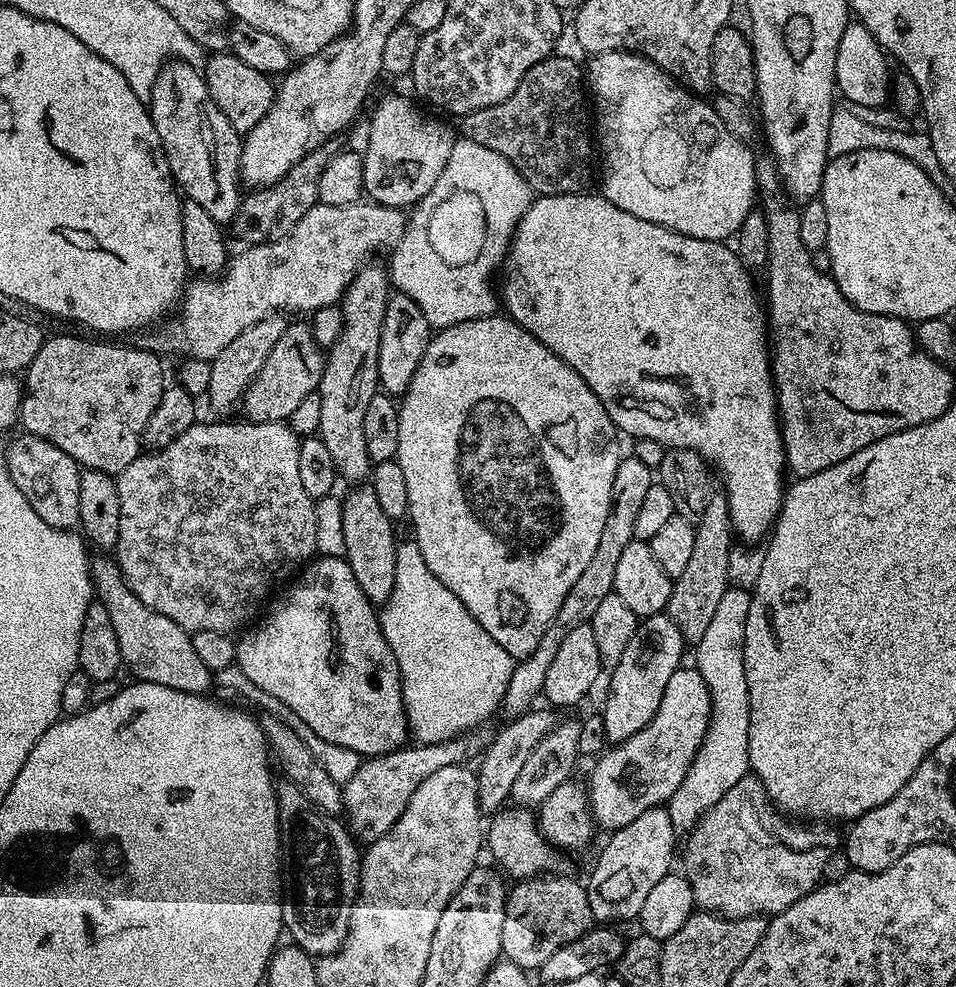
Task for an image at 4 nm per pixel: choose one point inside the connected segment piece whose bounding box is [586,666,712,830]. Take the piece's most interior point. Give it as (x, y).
(642, 773)

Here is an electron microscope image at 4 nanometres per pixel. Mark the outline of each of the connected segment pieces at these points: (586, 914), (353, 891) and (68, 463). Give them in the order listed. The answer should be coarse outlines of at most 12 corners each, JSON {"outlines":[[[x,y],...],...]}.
{"outlines":[[[544,874],[511,885],[502,956],[539,969],[594,921],[588,890]],[[276,784],[284,927],[313,958],[360,894],[351,831]],[[27,434],[8,473],[46,522],[79,525],[82,471],[66,450]]]}

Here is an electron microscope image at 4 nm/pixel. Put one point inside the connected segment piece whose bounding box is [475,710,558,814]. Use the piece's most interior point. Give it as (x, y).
(500, 763)

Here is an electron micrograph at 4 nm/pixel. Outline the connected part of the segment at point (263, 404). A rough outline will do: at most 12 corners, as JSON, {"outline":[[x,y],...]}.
{"outline":[[289,323],[244,391],[254,424],[279,424],[317,391],[325,349]]}

